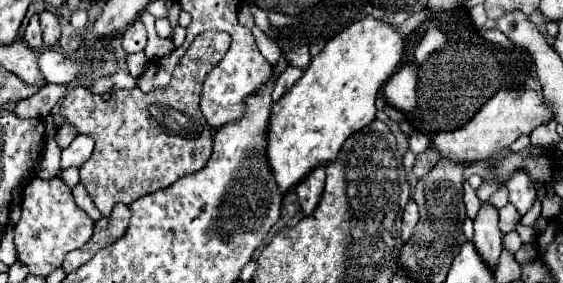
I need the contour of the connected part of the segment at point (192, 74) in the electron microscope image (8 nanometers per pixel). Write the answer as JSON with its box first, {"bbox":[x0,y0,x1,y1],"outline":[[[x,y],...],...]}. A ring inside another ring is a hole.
{"bbox":[61,31,231,217],"outline":[[[205,31],[195,37],[187,53],[181,57],[181,63],[173,71],[173,79],[167,87],[155,89],[151,93],[143,93],[139,87],[131,91],[117,91],[117,93],[105,93],[105,95],[93,95],[85,87],[75,87],[69,89],[67,95],[61,101],[61,117],[67,119],[77,127],[77,133],[89,135],[95,139],[95,151],[81,165],[81,183],[87,187],[89,197],[93,199],[95,207],[101,211],[103,217],[111,215],[111,209],[115,203],[125,203],[131,205],[139,197],[165,189],[173,185],[177,179],[183,175],[195,173],[205,167],[205,163],[211,157],[213,149],[213,135],[209,133],[209,125],[205,123],[205,117],[201,115],[199,109],[199,99],[201,99],[201,87],[205,81],[205,75],[217,63],[225,57],[227,49],[231,45],[229,35],[223,31]]]}

